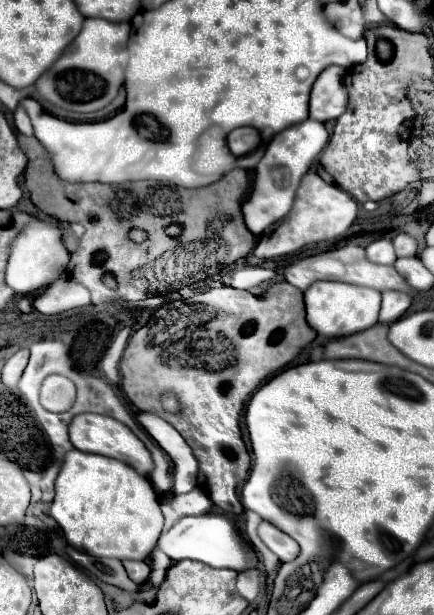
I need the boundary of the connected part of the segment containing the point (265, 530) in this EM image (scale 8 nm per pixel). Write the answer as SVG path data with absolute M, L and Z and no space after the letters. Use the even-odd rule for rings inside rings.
M262 521L258 525L258 537L264 541L264 545L270 551L274 551L278 555L278 559L282 563L284 561L294 561L300 553L300 545L290 535L286 535L284 531L280 531L278 527L274 527L268 521Z

